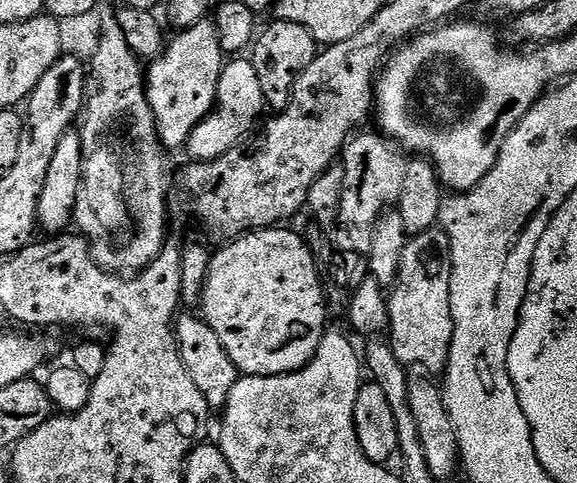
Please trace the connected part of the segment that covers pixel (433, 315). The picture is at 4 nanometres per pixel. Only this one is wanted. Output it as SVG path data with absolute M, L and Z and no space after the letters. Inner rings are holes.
M440 226L432 227L410 238L407 249L403 249L403 265L399 269L396 286L388 292L389 301L389 329L387 342L393 346L395 357L399 357L401 364L407 369L418 367L418 372L429 377L441 377L445 374L445 367L449 363L449 350L453 340L453 318L451 317L451 241L447 233Z

